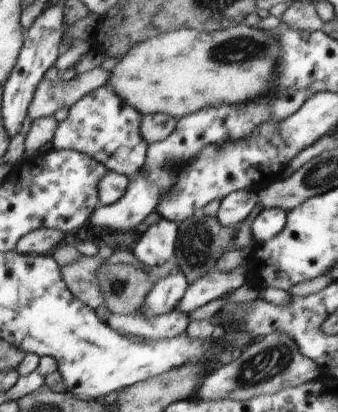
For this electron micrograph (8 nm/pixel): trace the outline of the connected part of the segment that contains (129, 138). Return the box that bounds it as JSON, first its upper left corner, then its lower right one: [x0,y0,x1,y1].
[52,85,149,179]

